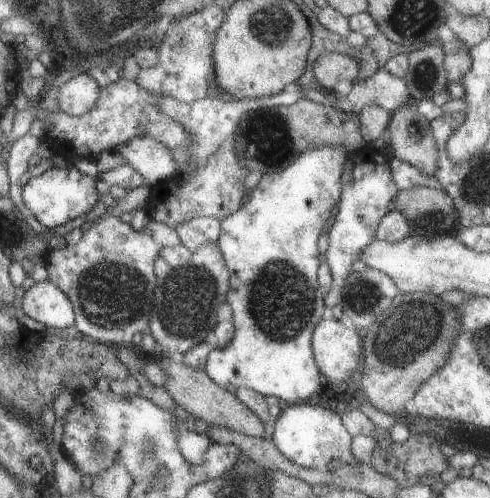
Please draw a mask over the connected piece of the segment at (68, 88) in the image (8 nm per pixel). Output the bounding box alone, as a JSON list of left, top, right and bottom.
[58,73,101,115]

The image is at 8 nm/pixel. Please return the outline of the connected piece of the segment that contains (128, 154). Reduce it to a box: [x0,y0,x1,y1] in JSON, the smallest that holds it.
[115,136,176,185]

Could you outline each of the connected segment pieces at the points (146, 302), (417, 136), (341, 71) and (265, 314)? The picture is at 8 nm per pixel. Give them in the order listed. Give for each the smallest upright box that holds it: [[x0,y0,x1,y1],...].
[[44,216,180,346],[385,102,439,176],[313,53,358,90],[204,146,348,404]]

